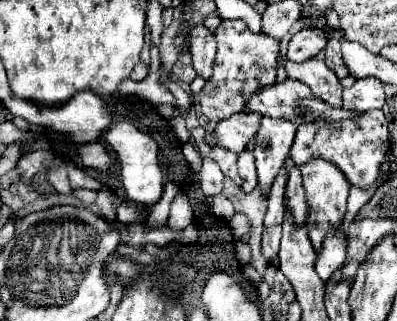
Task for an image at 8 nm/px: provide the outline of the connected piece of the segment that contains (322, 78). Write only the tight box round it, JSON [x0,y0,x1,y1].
[278,56,342,106]

